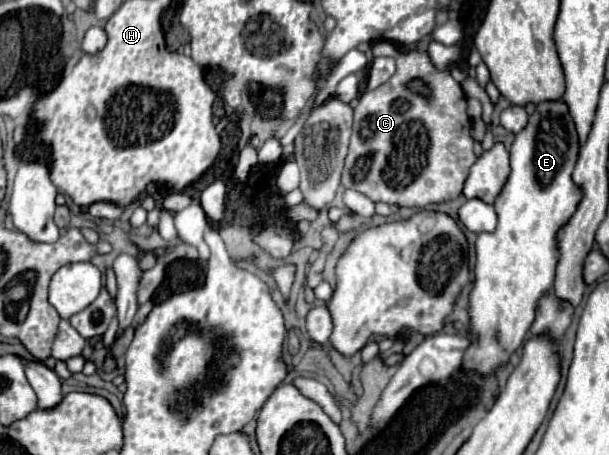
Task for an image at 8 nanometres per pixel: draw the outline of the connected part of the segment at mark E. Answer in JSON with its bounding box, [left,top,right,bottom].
[464,97,582,375]

